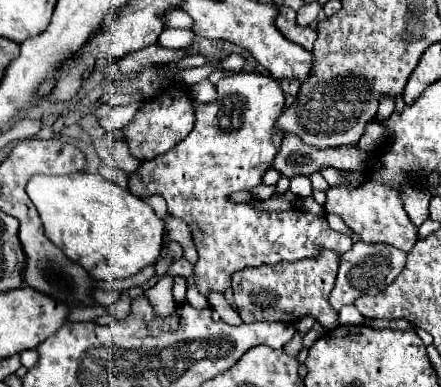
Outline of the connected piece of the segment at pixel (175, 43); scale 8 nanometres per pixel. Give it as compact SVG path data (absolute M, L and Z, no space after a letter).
M166 28L164 34L160 34L158 38L158 44L160 46L166 46L166 48L186 48L190 46L190 42L194 40L194 30L192 28L184 28L184 30L178 30L178 28Z

